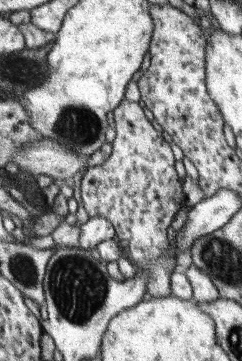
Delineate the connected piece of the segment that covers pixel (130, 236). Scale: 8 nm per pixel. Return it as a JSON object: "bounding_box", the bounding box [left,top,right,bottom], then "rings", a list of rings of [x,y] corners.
{"bounding_box":[80,98,185,298],"rings":[[[124,98],[113,113],[116,136],[112,153],[103,164],[89,167],[83,174],[80,179],[80,197],[89,217],[105,217],[114,226],[115,235],[120,239],[125,255],[137,267],[138,272],[149,273],[146,293],[153,298],[167,297],[172,295],[170,275],[179,269],[176,256],[169,253],[170,243],[166,229],[185,206],[183,183],[176,173],[176,160],[170,144],[163,140],[162,134],[152,126],[140,104]]]}

